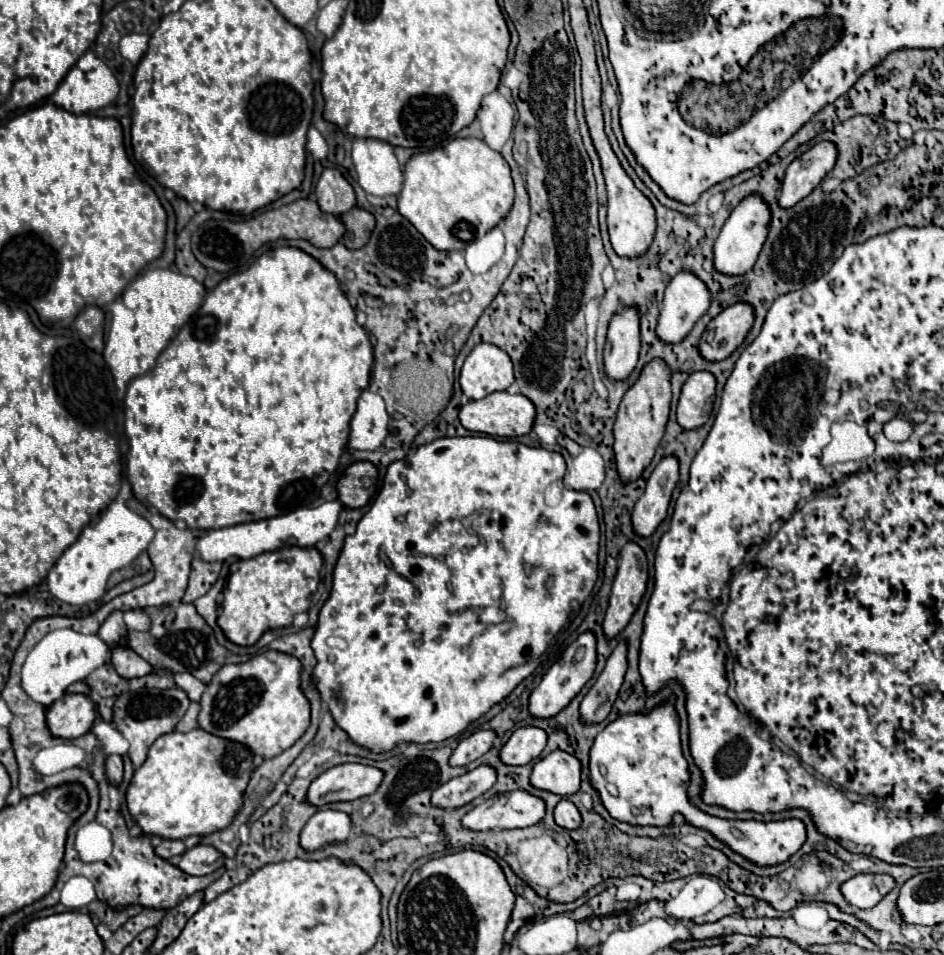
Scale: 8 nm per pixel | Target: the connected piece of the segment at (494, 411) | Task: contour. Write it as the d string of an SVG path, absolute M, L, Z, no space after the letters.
M493 392L483 400L471 400L465 406L461 406L459 420L471 432L483 432L489 436L499 436L499 438L517 438L531 432L535 422L535 406L523 394Z

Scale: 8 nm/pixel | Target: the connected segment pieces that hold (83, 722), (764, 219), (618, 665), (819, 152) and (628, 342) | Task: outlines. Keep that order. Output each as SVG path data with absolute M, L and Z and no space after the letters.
M65 694L47 708L47 726L53 736L77 738L91 730L97 716L95 704L87 694Z
M749 194L745 196L729 214L725 220L717 240L715 240L715 268L719 272L725 272L729 276L733 274L745 274L749 268L753 268L765 240L769 234L769 224L771 224L771 212L769 204L759 196L759 194Z
M621 640L613 650L613 654L609 656L605 670L601 672L601 676L581 702L581 716L585 718L587 724L603 722L609 716L617 692L623 684L625 672L627 672L627 640Z
M823 140L811 146L805 154L801 154L789 164L787 174L783 178L779 204L783 208L791 208L801 198L811 194L813 188L833 170L835 162L837 146L833 142Z
M625 306L617 310L609 322L607 342L605 342L605 374L615 380L625 380L637 364L639 358L639 310L635 306Z

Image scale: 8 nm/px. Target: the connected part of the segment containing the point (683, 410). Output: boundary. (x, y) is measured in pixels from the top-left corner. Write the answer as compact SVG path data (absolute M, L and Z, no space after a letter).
M707 370L693 372L687 378L677 404L677 422L685 430L699 428L707 422L715 400L715 386L717 386L717 380Z

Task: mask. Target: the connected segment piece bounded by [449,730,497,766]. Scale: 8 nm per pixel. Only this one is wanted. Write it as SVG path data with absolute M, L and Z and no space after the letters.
M477 730L477 732L473 732L471 736L467 736L465 740L459 742L459 746L455 748L449 764L451 766L467 766L469 762L481 758L493 746L495 736L497 734L493 730Z

